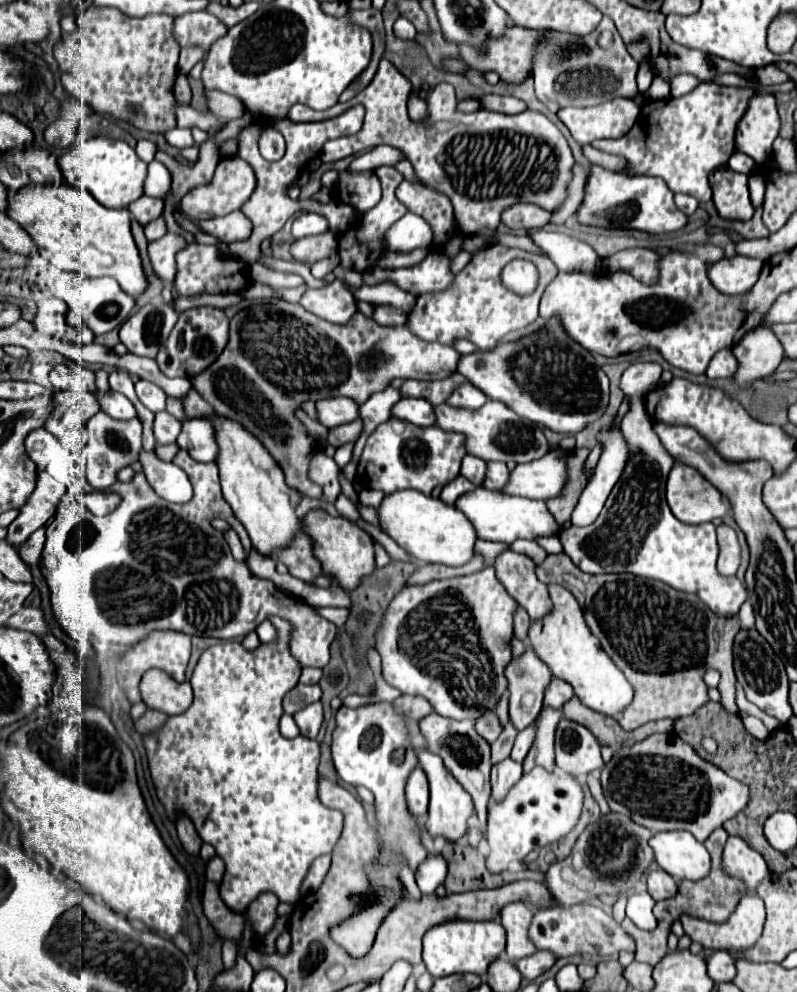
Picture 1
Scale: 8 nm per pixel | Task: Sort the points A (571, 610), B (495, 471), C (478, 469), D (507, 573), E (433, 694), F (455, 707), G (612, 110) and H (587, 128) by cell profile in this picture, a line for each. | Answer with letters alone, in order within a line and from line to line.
A
B
C
D
E F
G H

